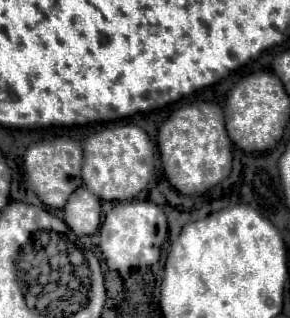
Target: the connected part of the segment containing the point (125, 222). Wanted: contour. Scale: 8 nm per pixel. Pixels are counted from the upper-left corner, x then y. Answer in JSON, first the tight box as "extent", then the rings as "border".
{"extent":[99,199,167,271],"border":[[[149,199],[118,202],[101,223],[99,229],[99,249],[107,265],[115,271],[149,267],[159,261],[161,245],[167,239],[167,219],[165,213]]]}

